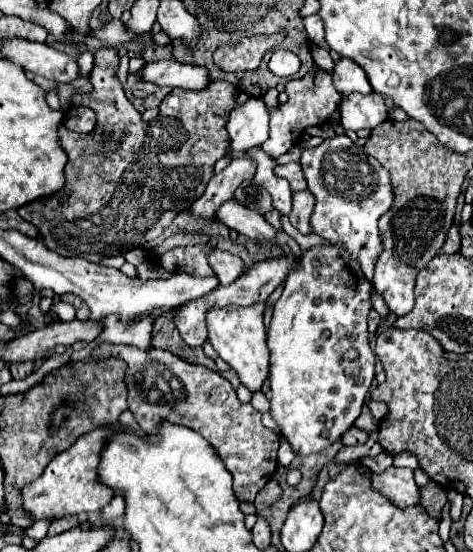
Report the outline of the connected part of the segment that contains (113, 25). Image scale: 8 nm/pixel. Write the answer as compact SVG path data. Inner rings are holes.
M110 19L100 31L92 31L92 35L96 35L98 39L104 39L108 45L114 45L114 43L126 43L130 41L134 35L128 33L124 29L124 23L120 19Z

